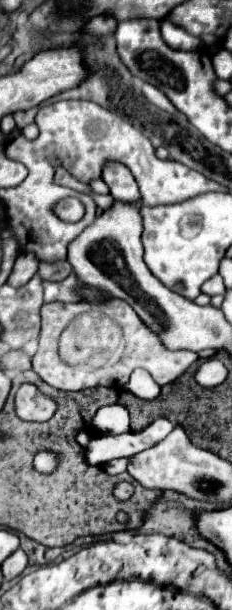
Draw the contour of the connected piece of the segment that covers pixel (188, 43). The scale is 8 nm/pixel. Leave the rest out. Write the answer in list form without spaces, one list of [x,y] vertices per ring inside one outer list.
[[[169,20],[161,22],[161,34],[163,34],[163,40],[175,50],[201,50],[199,38],[183,32],[183,28],[171,24]]]

